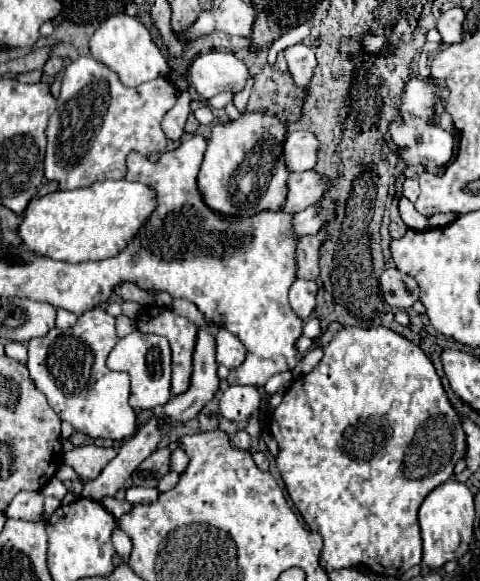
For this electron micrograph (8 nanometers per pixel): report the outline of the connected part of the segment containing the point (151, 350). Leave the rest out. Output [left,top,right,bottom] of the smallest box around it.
[107,330,171,410]

